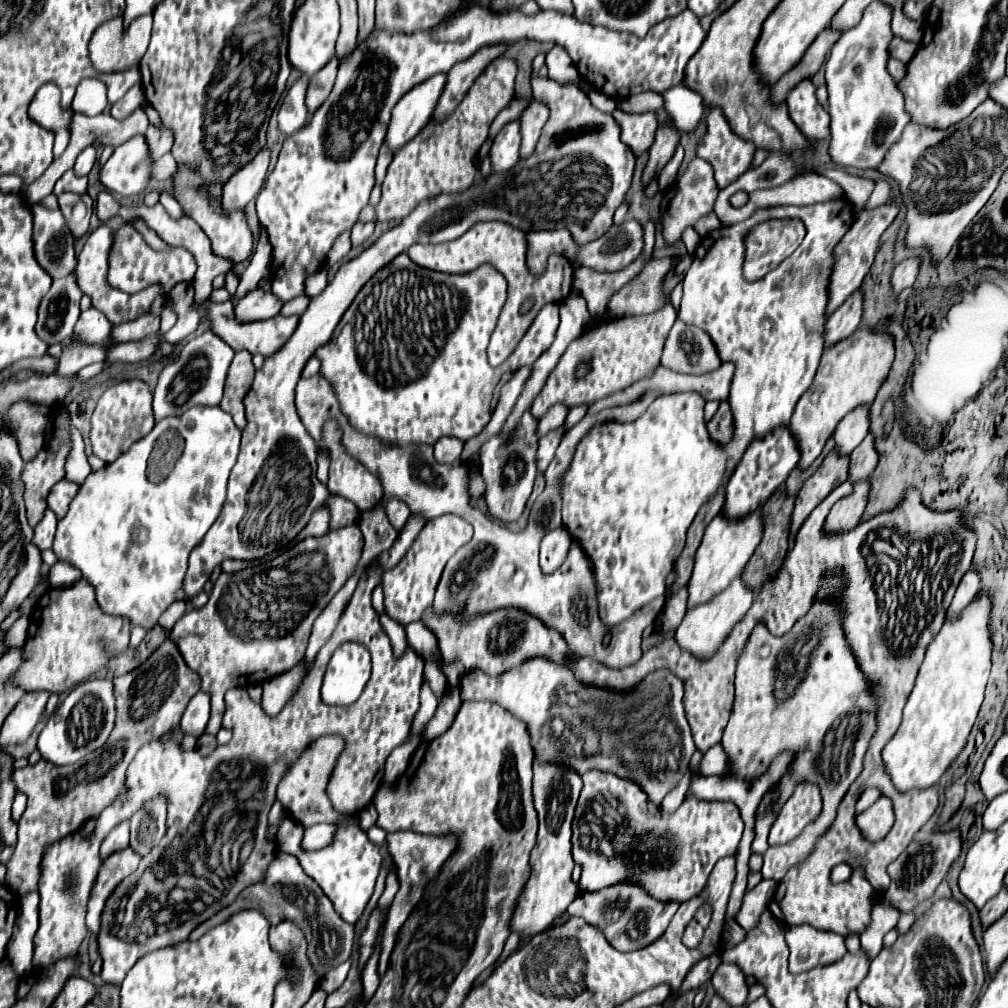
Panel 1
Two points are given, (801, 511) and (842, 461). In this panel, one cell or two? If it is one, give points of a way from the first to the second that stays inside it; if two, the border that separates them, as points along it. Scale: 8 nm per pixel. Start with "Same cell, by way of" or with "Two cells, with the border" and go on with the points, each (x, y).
Same cell, by way of (820, 486)

